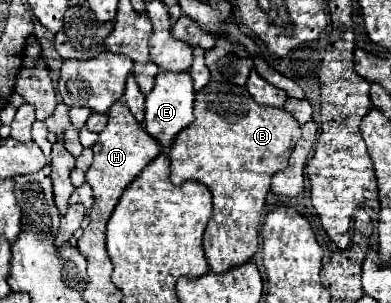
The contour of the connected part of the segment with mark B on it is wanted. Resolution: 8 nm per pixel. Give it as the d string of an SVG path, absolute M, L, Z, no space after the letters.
M210 81L194 103L194 123L174 139L168 151L172 183L204 183L212 197L212 221L204 231L204 255L214 273L226 273L244 265L258 251L258 229L270 179L286 167L300 139L301 126L284 109L258 105L244 87Z

